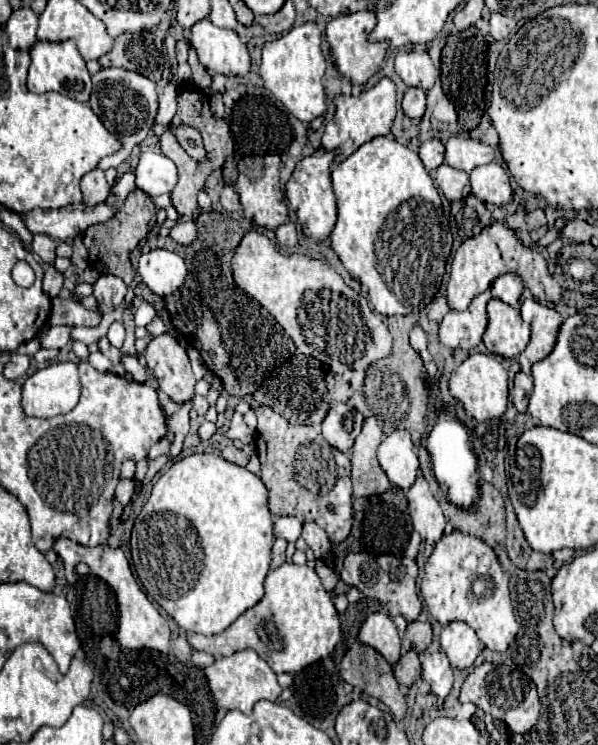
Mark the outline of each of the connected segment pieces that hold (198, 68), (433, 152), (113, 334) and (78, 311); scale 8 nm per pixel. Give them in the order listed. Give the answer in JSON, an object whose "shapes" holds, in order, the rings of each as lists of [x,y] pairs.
{"shapes":[[[[190,48],[190,58],[188,58],[188,64],[192,66],[192,72],[194,72],[194,84],[198,86],[198,88],[208,88],[210,84],[212,84],[212,76],[208,74],[208,70],[198,62],[198,56],[196,56],[196,52]]],[[[432,138],[420,146],[420,160],[424,162],[424,168],[432,172],[444,162],[444,144],[438,138]]],[[[114,322],[112,326],[110,326],[110,330],[108,330],[108,340],[110,340],[110,344],[112,346],[116,346],[116,348],[122,348],[122,344],[124,344],[124,326],[120,324],[120,322]]],[[[52,300],[52,312],[48,318],[50,326],[96,326],[102,318],[100,310],[88,310],[76,300]]]]}

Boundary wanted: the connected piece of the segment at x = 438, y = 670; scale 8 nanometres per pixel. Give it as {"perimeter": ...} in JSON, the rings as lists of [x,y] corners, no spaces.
{"perimeter":[[[442,650],[430,654],[422,660],[422,678],[430,684],[430,690],[436,696],[440,696],[440,698],[448,696],[448,692],[452,688],[452,676],[454,676],[454,670]]]}

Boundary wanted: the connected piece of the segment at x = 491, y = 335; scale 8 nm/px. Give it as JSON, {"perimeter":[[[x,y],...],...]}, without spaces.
{"perimeter":[[[492,298],[488,302],[488,328],[484,332],[486,348],[502,358],[518,356],[530,340],[530,328],[524,326],[516,308]]]}

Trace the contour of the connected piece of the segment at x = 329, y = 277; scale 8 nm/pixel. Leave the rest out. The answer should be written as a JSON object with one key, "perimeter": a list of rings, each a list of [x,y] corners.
{"perimeter":[[[248,230],[234,250],[232,274],[236,286],[276,318],[300,352],[328,364],[336,374],[346,368],[366,370],[392,350],[392,336],[382,318],[322,260],[304,254],[282,256],[266,234]]]}

